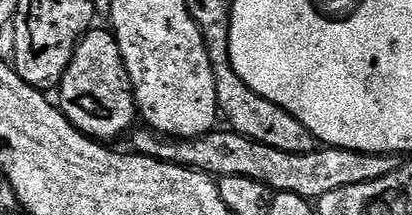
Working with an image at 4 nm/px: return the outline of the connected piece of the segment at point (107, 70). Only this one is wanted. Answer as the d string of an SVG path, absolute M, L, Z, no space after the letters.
M99 28L84 33L79 41L63 81L59 84L57 104L86 137L94 137L100 143L111 143L114 137L121 136L123 132L126 134L136 124L137 106L135 87L129 79L121 47L110 28Z

